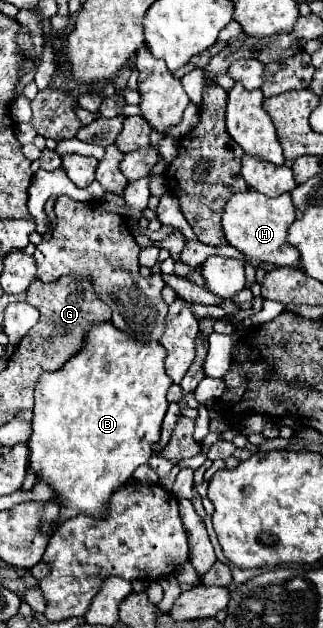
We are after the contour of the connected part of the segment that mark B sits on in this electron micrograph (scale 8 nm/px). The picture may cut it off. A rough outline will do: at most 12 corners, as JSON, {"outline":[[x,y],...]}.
{"outline":[[112,323],[40,375],[30,467],[52,535],[150,461],[164,347]]}

